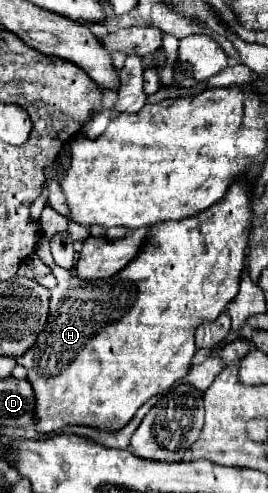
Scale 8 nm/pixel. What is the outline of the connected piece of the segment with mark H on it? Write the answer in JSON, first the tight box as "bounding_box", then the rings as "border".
{"bounding_box":[16,182,250,434],"border":[[[234,182],[230,194],[226,194],[222,202],[196,214],[192,220],[156,224],[140,254],[124,270],[112,278],[84,284],[74,284],[72,272],[54,264],[50,242],[44,236],[38,242],[36,254],[52,268],[58,286],[50,290],[46,328],[38,334],[34,346],[16,358],[16,362],[26,368],[26,380],[34,390],[36,432],[50,434],[74,424],[116,432],[130,422],[146,400],[158,392],[166,392],[174,382],[184,378],[190,372],[196,352],[196,328],[204,322],[214,322],[238,294],[250,224],[250,186]]]}

